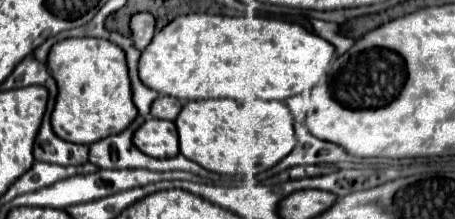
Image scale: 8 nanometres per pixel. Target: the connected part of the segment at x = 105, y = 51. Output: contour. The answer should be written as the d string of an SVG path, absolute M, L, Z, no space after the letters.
M68 38L52 46L48 66L52 68L52 76L56 78L60 90L52 112L52 128L62 140L76 144L94 144L110 134L122 132L138 116L138 108L132 100L132 84L128 76L126 54L118 44L102 38Z

